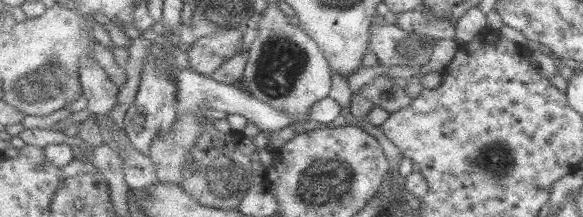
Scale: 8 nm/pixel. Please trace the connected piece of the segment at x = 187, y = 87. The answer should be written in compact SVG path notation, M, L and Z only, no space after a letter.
M176 65L174 77L178 79L178 108L177 112L190 112L196 110L201 104L209 104L211 108L230 114L239 114L246 118L248 122L253 122L262 131L282 130L293 125L293 118L284 111L274 108L271 104L260 100L248 91L242 91L235 84L220 83L210 77L196 73L192 69L185 70Z

